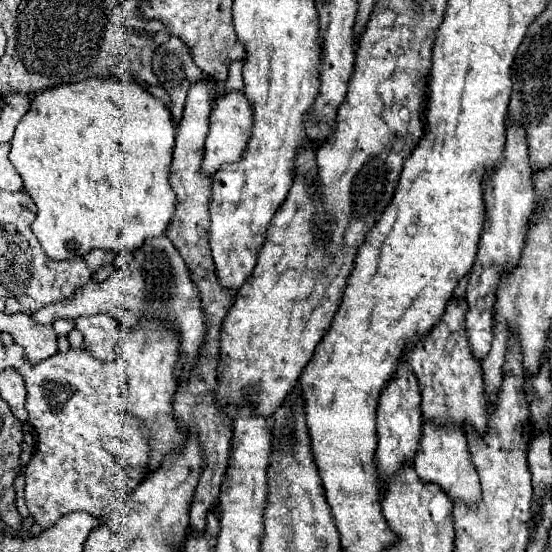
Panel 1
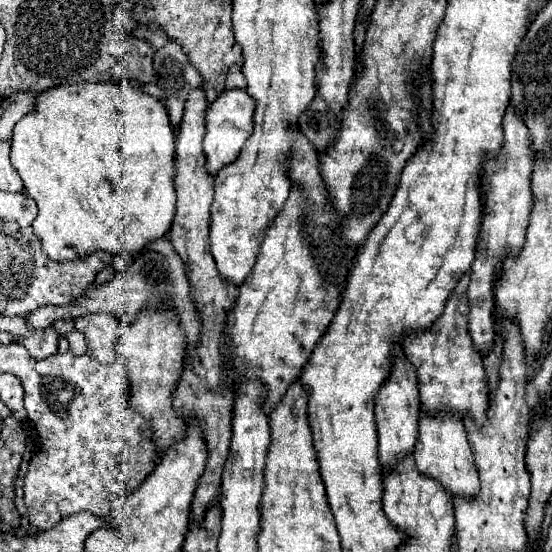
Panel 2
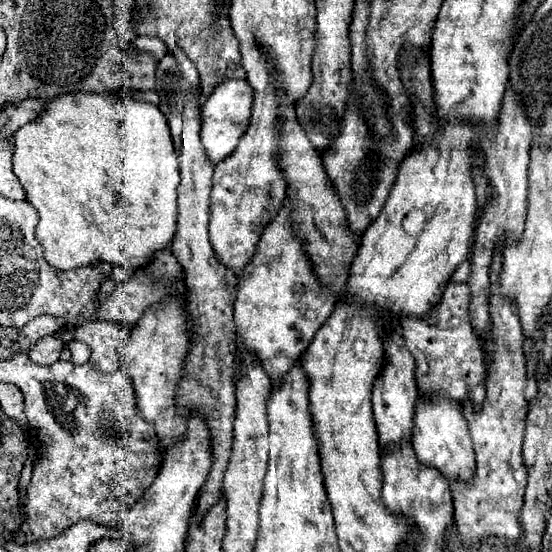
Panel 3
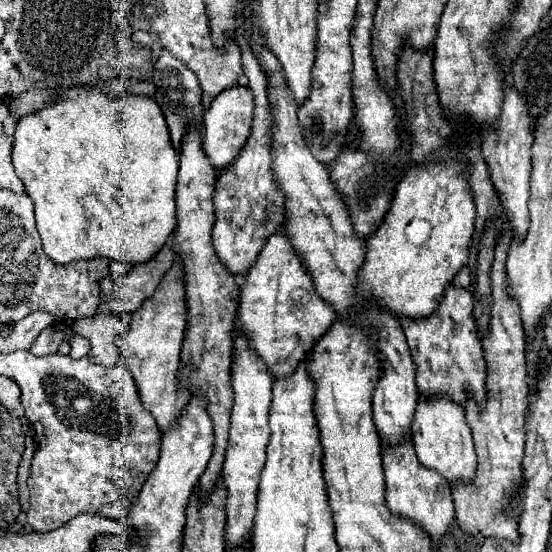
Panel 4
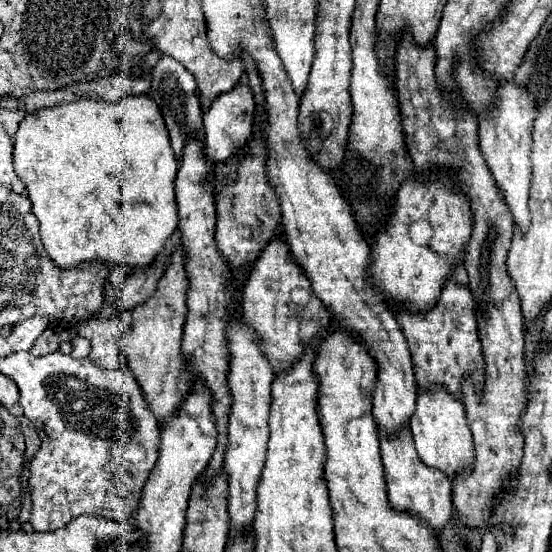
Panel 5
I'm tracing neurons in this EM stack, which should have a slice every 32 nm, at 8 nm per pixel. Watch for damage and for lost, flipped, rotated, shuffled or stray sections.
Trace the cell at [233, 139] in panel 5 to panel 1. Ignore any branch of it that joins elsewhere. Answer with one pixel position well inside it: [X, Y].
[231, 121]

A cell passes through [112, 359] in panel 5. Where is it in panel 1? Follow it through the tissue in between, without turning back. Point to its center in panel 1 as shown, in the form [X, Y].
[102, 332]

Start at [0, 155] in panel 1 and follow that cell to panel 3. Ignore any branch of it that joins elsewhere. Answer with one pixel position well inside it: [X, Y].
[5, 182]

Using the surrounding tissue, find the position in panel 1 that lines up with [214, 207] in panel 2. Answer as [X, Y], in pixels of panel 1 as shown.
[214, 207]

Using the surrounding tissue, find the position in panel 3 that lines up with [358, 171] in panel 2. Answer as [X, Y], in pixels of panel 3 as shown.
[356, 163]

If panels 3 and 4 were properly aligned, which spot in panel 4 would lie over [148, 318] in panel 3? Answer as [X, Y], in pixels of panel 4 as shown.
[146, 310]

